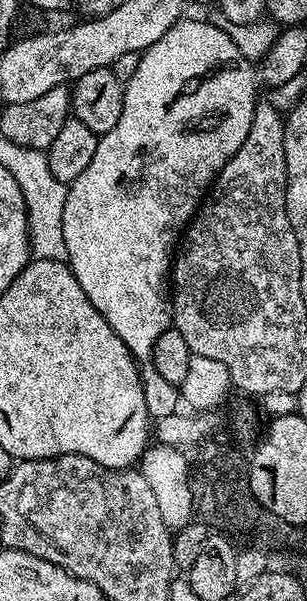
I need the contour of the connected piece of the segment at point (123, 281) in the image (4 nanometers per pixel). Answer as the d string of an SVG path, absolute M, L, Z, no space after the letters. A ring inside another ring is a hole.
M188 17L178 19L175 25L171 25L171 29L167 29L167 33L163 33L163 37L159 37L159 41L155 41L155 45L141 52L141 60L139 66L135 68L135 74L123 84L125 88L123 113L119 113L119 122L116 123L115 129L98 138L95 157L91 157L87 169L83 169L83 173L79 173L79 177L75 177L75 181L68 184L67 201L63 205L63 241L67 245L67 262L75 273L75 281L83 285L83 293L87 293L87 301L91 301L95 309L99 309L107 325L115 329L119 341L127 345L127 349L140 364L143 399L147 401L149 418L153 421L178 414L183 403L179 388L171 385L171 381L163 381L163 377L159 377L155 365L150 361L155 341L159 341L159 333L166 331L173 321L171 268L175 252L183 232L189 226L189 220L197 214L197 208L201 206L209 188L213 186L213 180L223 169L223 165L227 165L227 161L231 161L231 157L239 153L239 145L243 145L248 131L251 130L251 113L255 113L255 105L259 101L255 68L257 68L255 63L239 51L235 41L226 31L214 25L212 21L205 20L204 23L201 19L188 19Z

